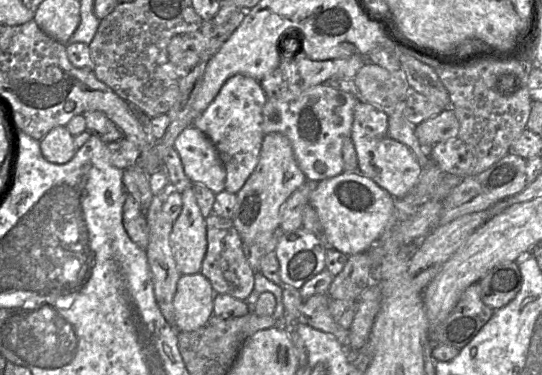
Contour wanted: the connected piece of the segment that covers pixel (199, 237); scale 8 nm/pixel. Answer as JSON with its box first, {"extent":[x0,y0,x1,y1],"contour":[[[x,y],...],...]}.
{"extent":[171,186,207,275],"contour":[[[193,186],[181,193],[182,210],[173,222],[171,249],[181,275],[201,272],[207,249],[206,221],[197,204]]]}

